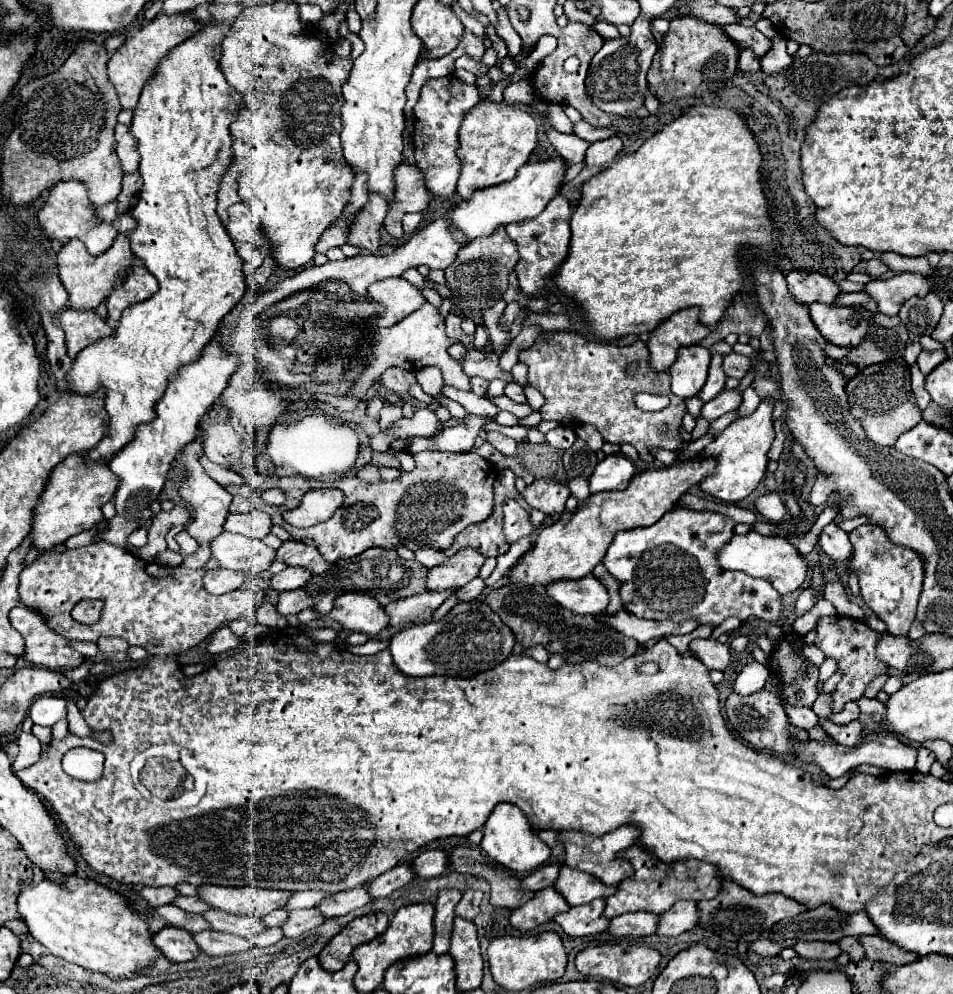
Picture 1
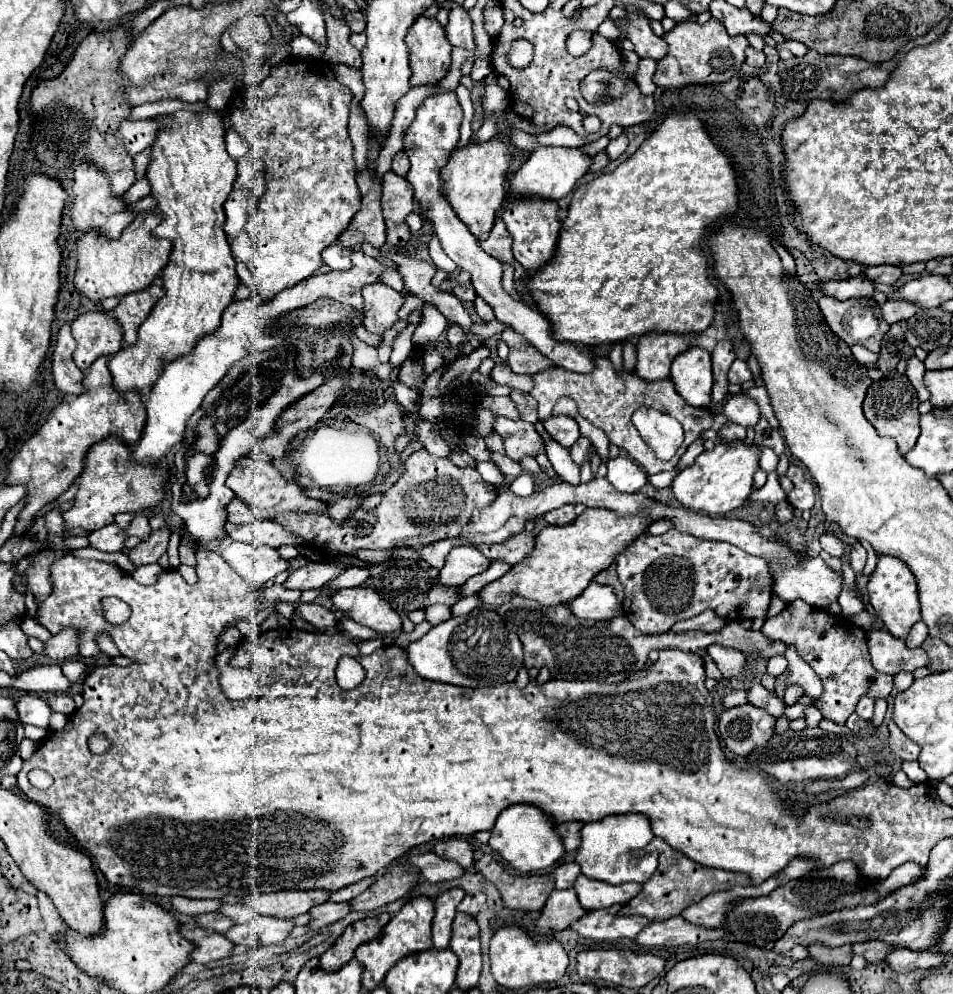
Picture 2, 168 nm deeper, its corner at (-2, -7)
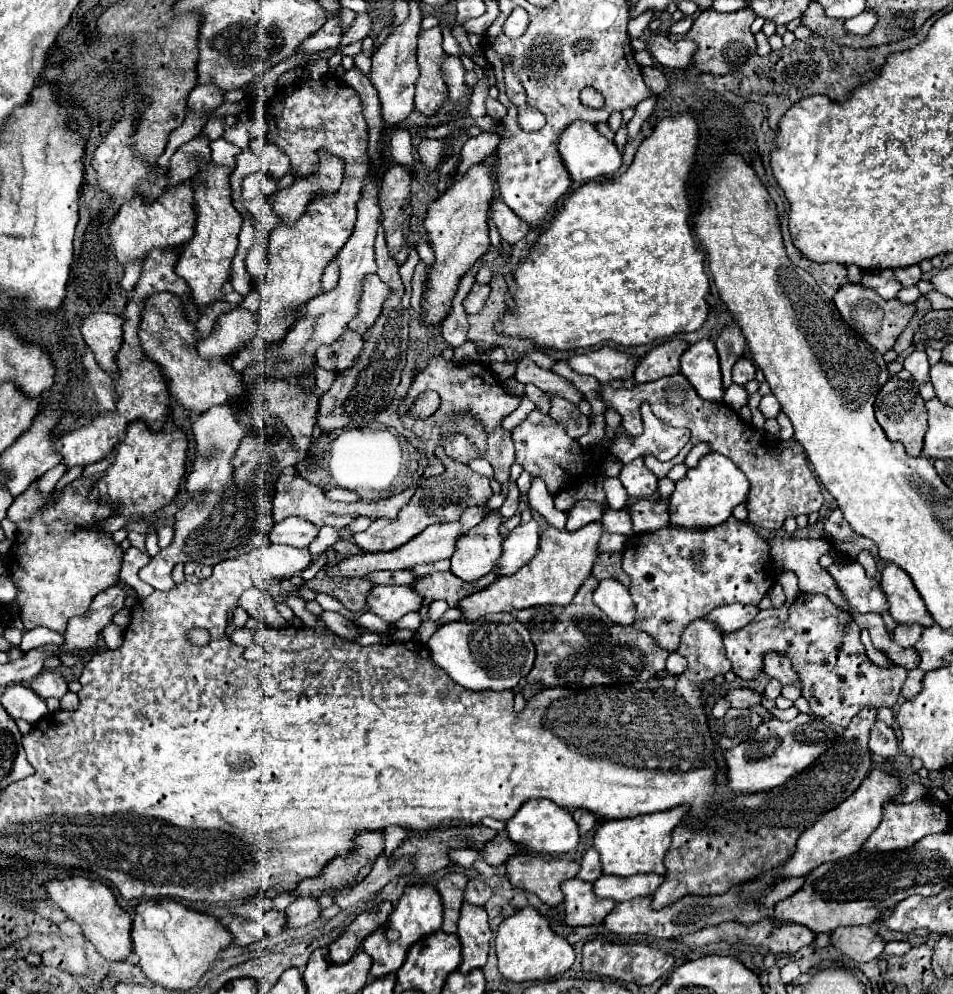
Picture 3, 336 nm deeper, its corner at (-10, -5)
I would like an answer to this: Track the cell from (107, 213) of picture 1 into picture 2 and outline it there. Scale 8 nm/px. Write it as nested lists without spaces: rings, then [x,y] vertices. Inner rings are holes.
[[[147,178],[137,180],[137,182],[123,194],[123,202],[125,202],[125,204],[131,204],[131,202],[137,202],[137,200],[141,200],[141,198],[145,198],[145,196],[149,196],[149,182],[147,182]]]

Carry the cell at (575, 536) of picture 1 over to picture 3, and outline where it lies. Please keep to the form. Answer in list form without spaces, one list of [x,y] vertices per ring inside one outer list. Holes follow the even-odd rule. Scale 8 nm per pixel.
[[[591,522],[589,526],[577,532],[557,530],[549,526],[545,532],[541,532],[539,552],[527,566],[523,566],[511,576],[503,576],[495,580],[485,590],[471,594],[457,604],[463,612],[463,620],[477,620],[493,612],[519,612],[541,604],[567,606],[567,602],[571,602],[573,596],[577,594],[583,580],[591,576],[591,568],[597,558],[597,542],[601,534],[603,528],[599,522]]]

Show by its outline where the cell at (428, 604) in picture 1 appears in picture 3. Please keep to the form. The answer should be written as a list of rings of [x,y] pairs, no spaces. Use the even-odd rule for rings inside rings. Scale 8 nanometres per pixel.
[[[535,520],[527,524],[519,524],[509,532],[509,536],[503,542],[503,558],[499,562],[499,574],[515,574],[519,568],[523,568],[531,558],[535,558],[539,550],[539,524]]]

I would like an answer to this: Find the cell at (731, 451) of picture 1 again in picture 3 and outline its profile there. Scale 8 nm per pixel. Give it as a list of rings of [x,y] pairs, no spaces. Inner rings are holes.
[[[709,452],[699,460],[695,468],[689,468],[685,478],[675,484],[675,492],[669,496],[669,524],[675,528],[707,530],[723,524],[737,504],[749,494],[749,482],[745,474],[733,464],[731,458],[717,452]]]

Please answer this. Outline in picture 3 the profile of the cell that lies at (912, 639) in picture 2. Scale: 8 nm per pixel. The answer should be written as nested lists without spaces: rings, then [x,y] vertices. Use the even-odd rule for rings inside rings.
[[[899,624],[893,630],[893,638],[899,646],[909,648],[909,646],[915,646],[915,642],[921,638],[921,632],[923,632],[923,628],[917,624]]]

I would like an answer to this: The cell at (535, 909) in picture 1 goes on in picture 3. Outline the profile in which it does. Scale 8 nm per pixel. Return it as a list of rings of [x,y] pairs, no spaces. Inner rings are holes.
[[[571,878],[561,886],[565,894],[565,924],[567,926],[591,926],[603,924],[603,918],[613,910],[611,898],[597,898],[591,882]]]

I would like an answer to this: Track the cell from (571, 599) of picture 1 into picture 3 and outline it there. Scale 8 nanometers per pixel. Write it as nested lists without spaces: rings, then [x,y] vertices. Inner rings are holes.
[[[601,580],[593,592],[593,602],[619,626],[631,626],[635,618],[635,604],[629,590],[617,580]]]

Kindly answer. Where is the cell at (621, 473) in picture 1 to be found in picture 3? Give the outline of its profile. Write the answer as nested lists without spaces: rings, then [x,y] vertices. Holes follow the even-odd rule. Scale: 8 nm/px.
[[[635,458],[631,464],[623,466],[619,474],[625,490],[633,498],[649,498],[657,492],[657,478],[651,474],[651,470],[643,464],[643,458]]]

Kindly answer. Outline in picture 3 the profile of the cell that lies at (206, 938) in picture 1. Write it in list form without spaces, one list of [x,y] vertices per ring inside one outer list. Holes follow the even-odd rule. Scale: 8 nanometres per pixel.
[[[267,910],[259,922],[261,922],[265,934],[279,934],[279,932],[283,932],[287,918],[285,918],[283,910]]]

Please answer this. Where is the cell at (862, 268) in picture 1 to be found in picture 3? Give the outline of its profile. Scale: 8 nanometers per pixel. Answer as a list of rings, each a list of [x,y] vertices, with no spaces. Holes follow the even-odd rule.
[[[907,266],[907,268],[897,268],[895,276],[903,286],[915,286],[921,280],[921,268],[919,266]]]

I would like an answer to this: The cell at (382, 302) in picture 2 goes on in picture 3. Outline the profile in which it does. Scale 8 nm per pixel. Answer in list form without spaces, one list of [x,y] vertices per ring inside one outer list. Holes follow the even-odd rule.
[[[367,274],[367,278],[363,280],[363,294],[359,300],[359,310],[355,318],[347,324],[347,328],[359,334],[365,334],[365,330],[369,330],[373,322],[379,318],[381,306],[389,294],[391,290],[387,288],[387,284],[379,280],[377,274]]]

